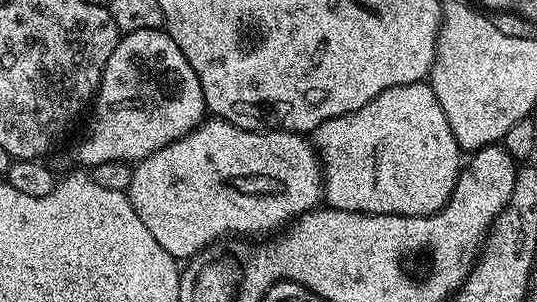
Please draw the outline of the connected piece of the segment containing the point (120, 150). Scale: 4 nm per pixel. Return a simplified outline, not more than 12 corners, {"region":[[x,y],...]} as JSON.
{"region":[[126,32],[75,147],[134,164],[203,122],[177,41]]}

